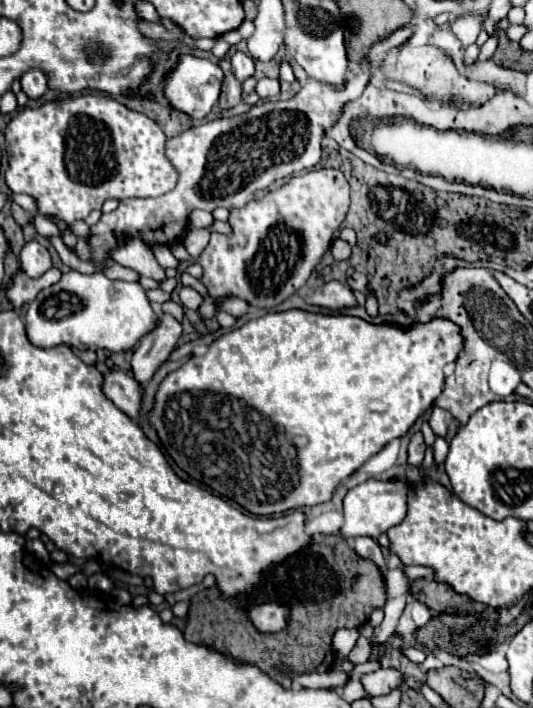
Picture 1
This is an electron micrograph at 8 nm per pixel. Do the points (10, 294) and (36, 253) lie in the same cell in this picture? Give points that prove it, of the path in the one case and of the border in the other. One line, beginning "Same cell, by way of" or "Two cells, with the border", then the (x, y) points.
Two cells, with the border (20, 269), (27, 276), (38, 278), (49, 268), (53, 267)

